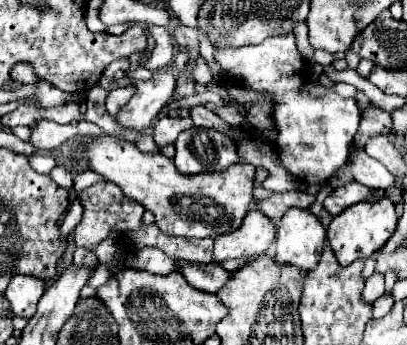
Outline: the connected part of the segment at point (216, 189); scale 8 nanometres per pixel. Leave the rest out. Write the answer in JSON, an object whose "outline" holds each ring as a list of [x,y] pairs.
{"outline":[[[94,137],[78,147],[88,167],[100,173],[104,179],[116,183],[128,197],[140,201],[154,213],[156,225],[166,235],[178,237],[218,237],[236,231],[252,203],[252,189],[256,179],[256,167],[248,163],[236,163],[222,173],[204,171],[198,175],[180,175],[174,161],[160,151],[144,153],[134,143],[118,137]]]}

